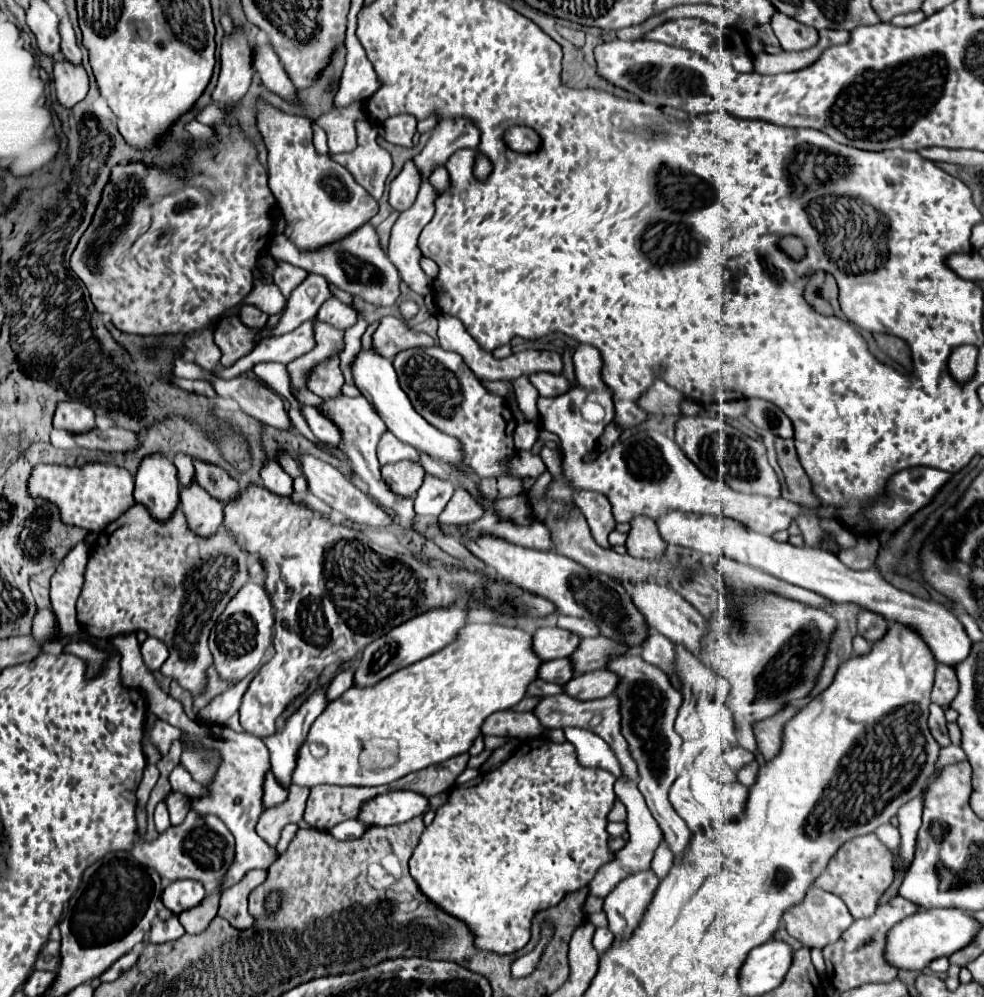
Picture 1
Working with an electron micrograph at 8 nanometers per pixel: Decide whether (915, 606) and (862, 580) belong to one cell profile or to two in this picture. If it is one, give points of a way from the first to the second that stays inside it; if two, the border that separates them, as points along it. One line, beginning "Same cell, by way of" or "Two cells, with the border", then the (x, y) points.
Same cell, by way of (863, 579)

